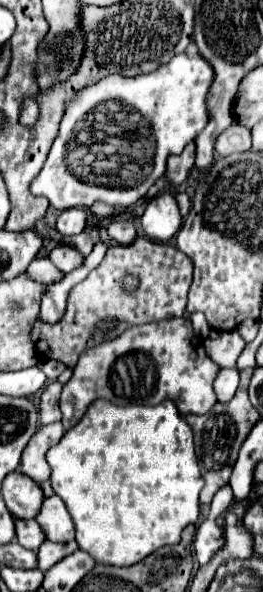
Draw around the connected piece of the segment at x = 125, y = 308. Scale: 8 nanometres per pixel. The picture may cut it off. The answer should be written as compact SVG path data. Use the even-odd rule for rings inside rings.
M139 237L131 247L111 245L101 265L95 267L81 283L77 283L75 289L71 289L67 297L67 315L63 321L57 321L55 325L37 321L33 325L31 341L35 343L37 357L51 357L65 363L67 369L73 369L79 355L95 345L101 345L101 339L107 341L117 337L135 325L181 317L185 313L191 277L191 259L173 245L155 243L145 237ZM125 275L139 275L139 285L131 293L121 287L121 279L125 279ZM113 321L117 321L117 325L107 331L109 323Z

